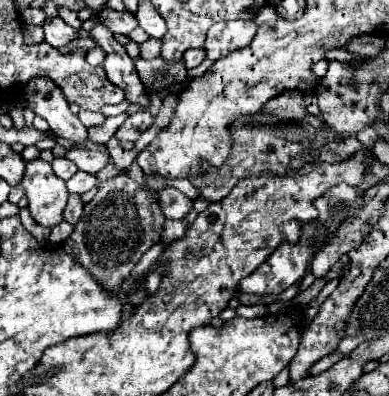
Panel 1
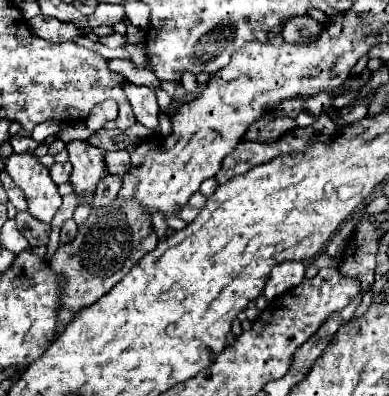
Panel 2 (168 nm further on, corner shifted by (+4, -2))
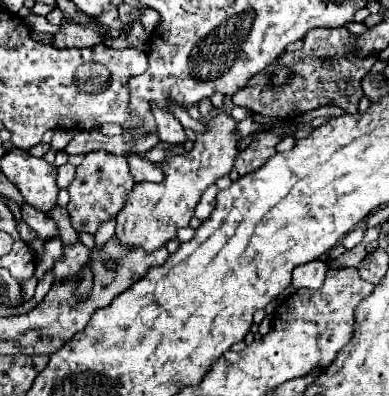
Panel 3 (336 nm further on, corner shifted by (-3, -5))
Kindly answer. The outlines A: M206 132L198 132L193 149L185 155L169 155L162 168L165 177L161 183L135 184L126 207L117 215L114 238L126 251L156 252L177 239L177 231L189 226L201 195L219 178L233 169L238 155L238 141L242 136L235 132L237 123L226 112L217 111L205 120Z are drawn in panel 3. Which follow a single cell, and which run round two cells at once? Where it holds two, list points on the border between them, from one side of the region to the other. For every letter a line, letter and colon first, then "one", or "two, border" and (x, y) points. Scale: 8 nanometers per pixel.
A: one

